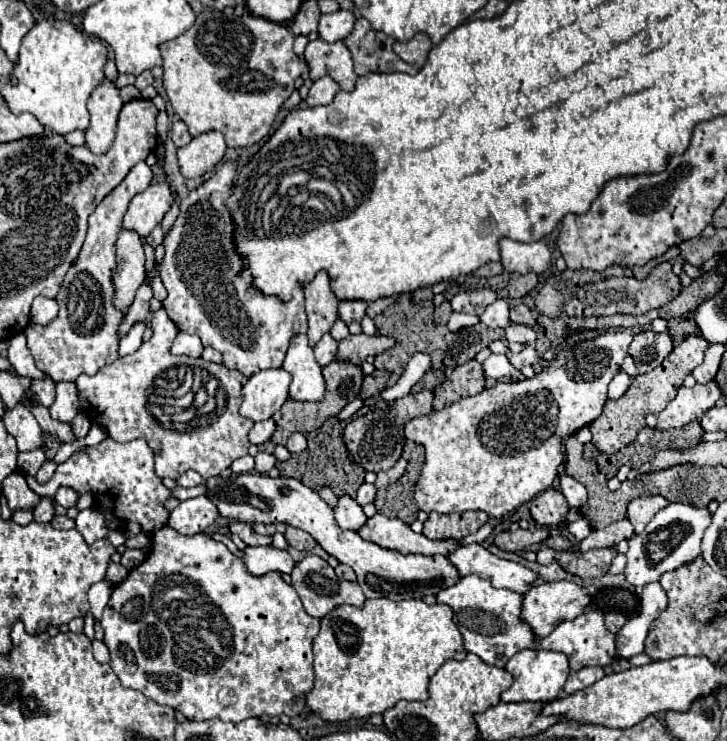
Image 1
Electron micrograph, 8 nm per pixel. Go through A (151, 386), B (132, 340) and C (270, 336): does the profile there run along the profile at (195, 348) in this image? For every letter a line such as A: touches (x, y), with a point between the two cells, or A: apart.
A: touches (180, 355)
B: apart
C: touches (196, 335)

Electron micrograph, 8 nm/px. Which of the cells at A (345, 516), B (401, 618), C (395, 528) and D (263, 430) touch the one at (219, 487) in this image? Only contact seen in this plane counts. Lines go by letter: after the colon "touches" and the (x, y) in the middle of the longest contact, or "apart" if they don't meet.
A: touches (339, 524)
B: touches (393, 599)
C: touches (397, 550)
D: apart

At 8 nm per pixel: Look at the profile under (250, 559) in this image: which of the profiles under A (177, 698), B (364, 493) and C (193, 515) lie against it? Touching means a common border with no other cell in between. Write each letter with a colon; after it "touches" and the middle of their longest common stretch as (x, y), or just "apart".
A: touches (258, 575)
B: apart
C: apart

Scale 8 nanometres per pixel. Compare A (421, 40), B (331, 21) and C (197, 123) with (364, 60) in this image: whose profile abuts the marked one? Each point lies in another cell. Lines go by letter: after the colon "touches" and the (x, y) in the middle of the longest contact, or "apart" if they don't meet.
A: touches (402, 58)
B: touches (352, 30)
C: apart

